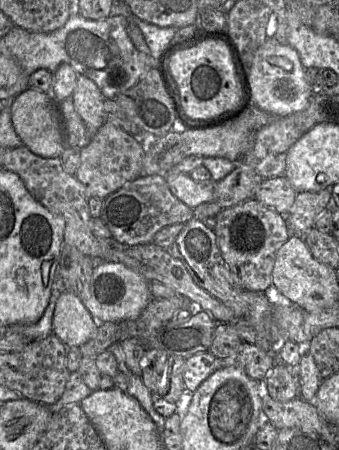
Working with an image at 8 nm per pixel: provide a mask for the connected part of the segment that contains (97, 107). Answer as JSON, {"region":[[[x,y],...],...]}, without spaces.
{"region":[[[79,74],[72,100],[90,138],[93,138],[106,122],[104,96],[97,85],[87,76]]]}

